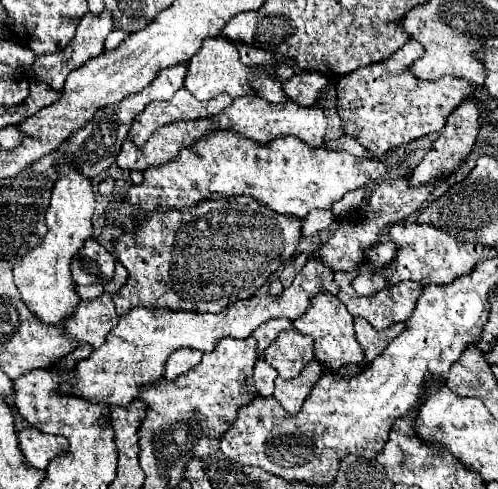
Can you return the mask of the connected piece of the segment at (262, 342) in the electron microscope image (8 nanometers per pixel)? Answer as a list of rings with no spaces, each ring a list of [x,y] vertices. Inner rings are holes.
[[[274,318],[274,320],[268,320],[266,324],[262,324],[252,336],[258,340],[258,352],[260,352],[260,356],[262,356],[262,352],[276,340],[276,336],[280,334],[280,332],[284,332],[284,330],[288,330],[288,328],[294,328],[294,324],[292,324],[292,320],[288,320],[288,318]]]

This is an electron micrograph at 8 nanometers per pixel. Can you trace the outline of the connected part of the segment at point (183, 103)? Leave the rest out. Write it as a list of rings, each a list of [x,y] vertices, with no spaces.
[[[180,88],[170,100],[156,100],[148,104],[140,114],[136,114],[136,118],[132,120],[132,128],[128,132],[128,140],[142,148],[142,144],[146,144],[146,140],[158,128],[172,124],[176,120],[198,120],[218,116],[230,102],[230,96],[216,96],[208,102],[200,102],[186,88]]]

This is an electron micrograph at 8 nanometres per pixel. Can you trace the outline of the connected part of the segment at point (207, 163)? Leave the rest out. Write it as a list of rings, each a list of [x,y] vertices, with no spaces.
[[[212,132],[194,144],[192,150],[180,152],[176,160],[160,168],[144,172],[144,182],[132,186],[120,206],[106,210],[106,220],[126,234],[134,234],[138,220],[168,208],[196,206],[212,194],[222,196],[252,196],[276,214],[296,216],[304,220],[316,208],[328,210],[346,192],[380,182],[388,172],[382,160],[356,158],[338,150],[314,150],[296,136],[282,136],[266,146],[260,146],[236,132]]]

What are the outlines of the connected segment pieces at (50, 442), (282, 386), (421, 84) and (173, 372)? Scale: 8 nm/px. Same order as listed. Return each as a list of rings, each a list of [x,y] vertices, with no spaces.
[[[24,428],[18,434],[18,448],[32,468],[44,470],[52,458],[68,448],[68,440],[64,436],[42,434],[36,428]]]
[[[310,360],[304,370],[300,372],[300,376],[292,378],[292,380],[284,380],[284,378],[276,378],[276,390],[274,390],[274,398],[286,408],[286,412],[300,412],[300,406],[304,402],[304,398],[310,394],[312,386],[316,384],[316,380],[322,376],[320,364],[316,360]]]
[[[408,40],[388,60],[358,68],[356,72],[342,76],[336,84],[338,114],[344,122],[352,122],[360,128],[358,142],[364,144],[378,158],[396,146],[408,144],[416,138],[442,132],[446,118],[466,100],[476,98],[476,90],[482,86],[464,78],[440,76],[438,80],[422,80],[410,72],[410,66],[424,56],[424,46]]]
[[[190,348],[176,350],[168,358],[168,364],[166,364],[166,380],[176,380],[178,376],[186,374],[196,364],[200,364],[200,360],[202,360],[202,352],[196,352],[196,350],[190,350]]]

